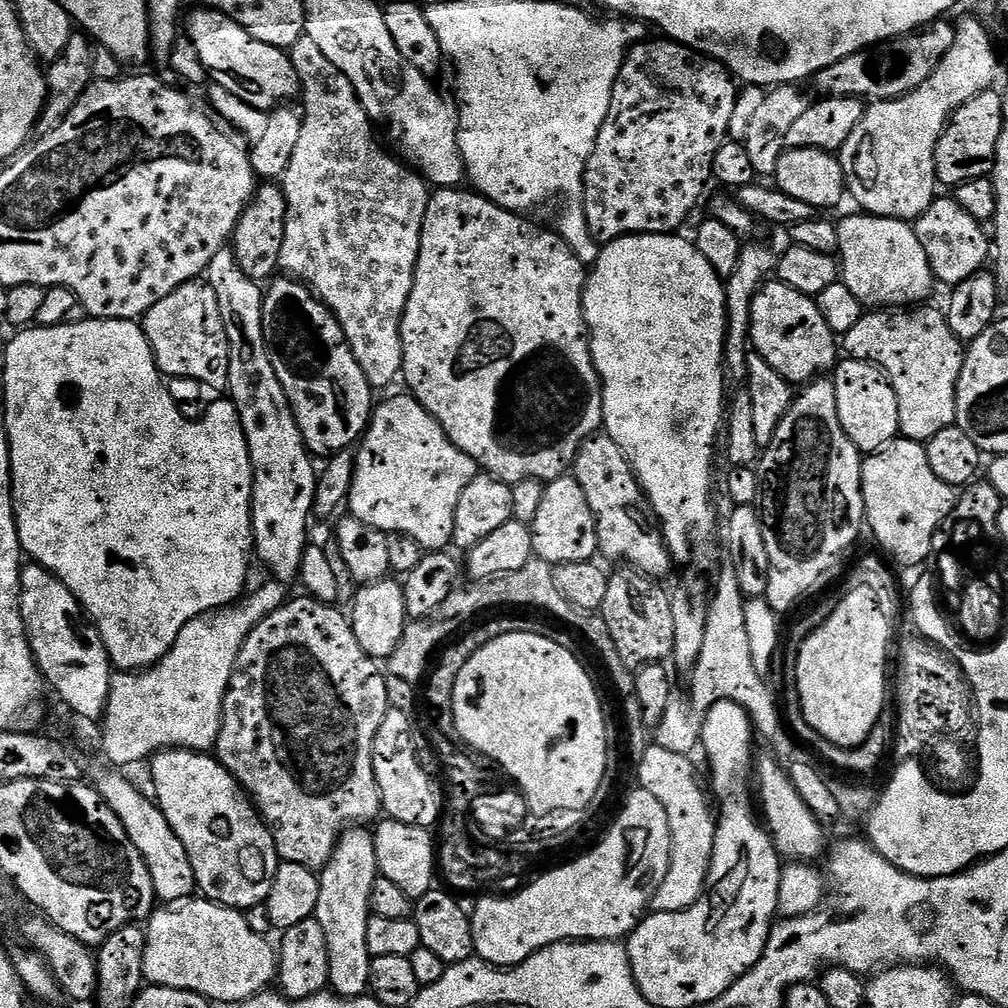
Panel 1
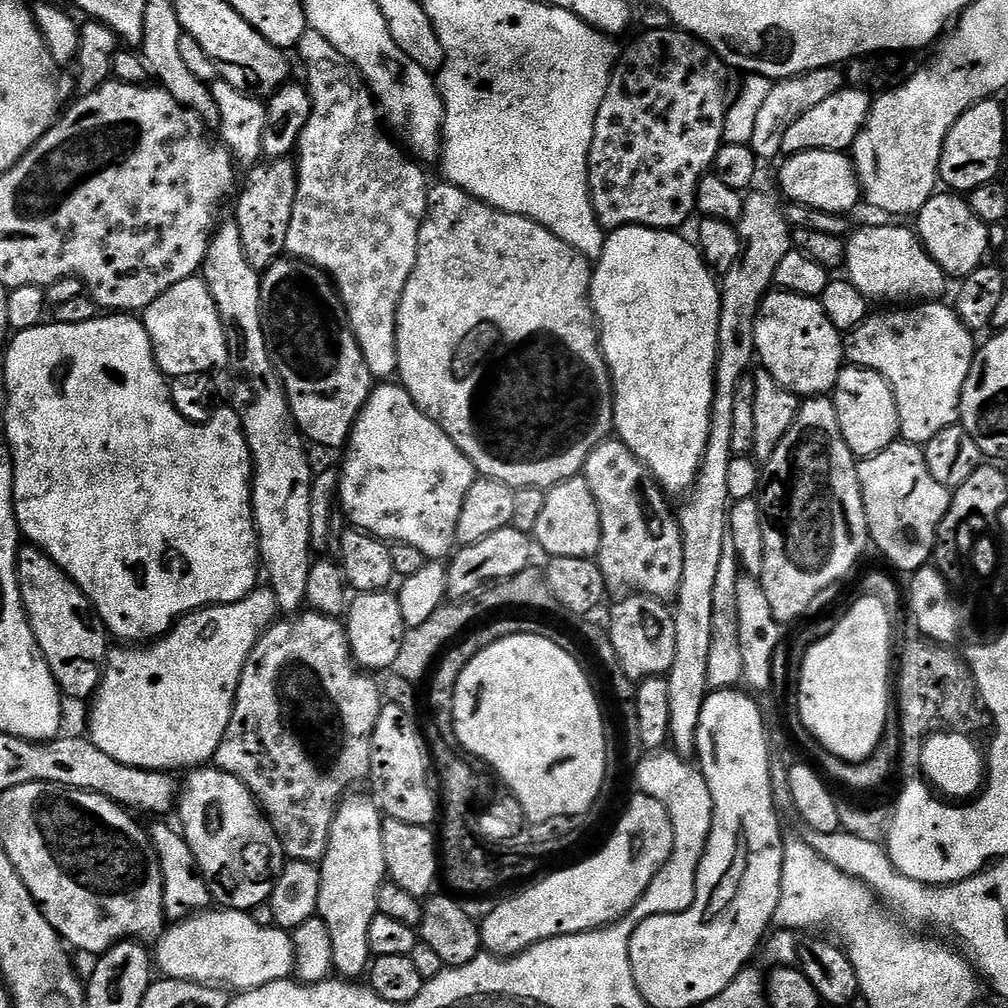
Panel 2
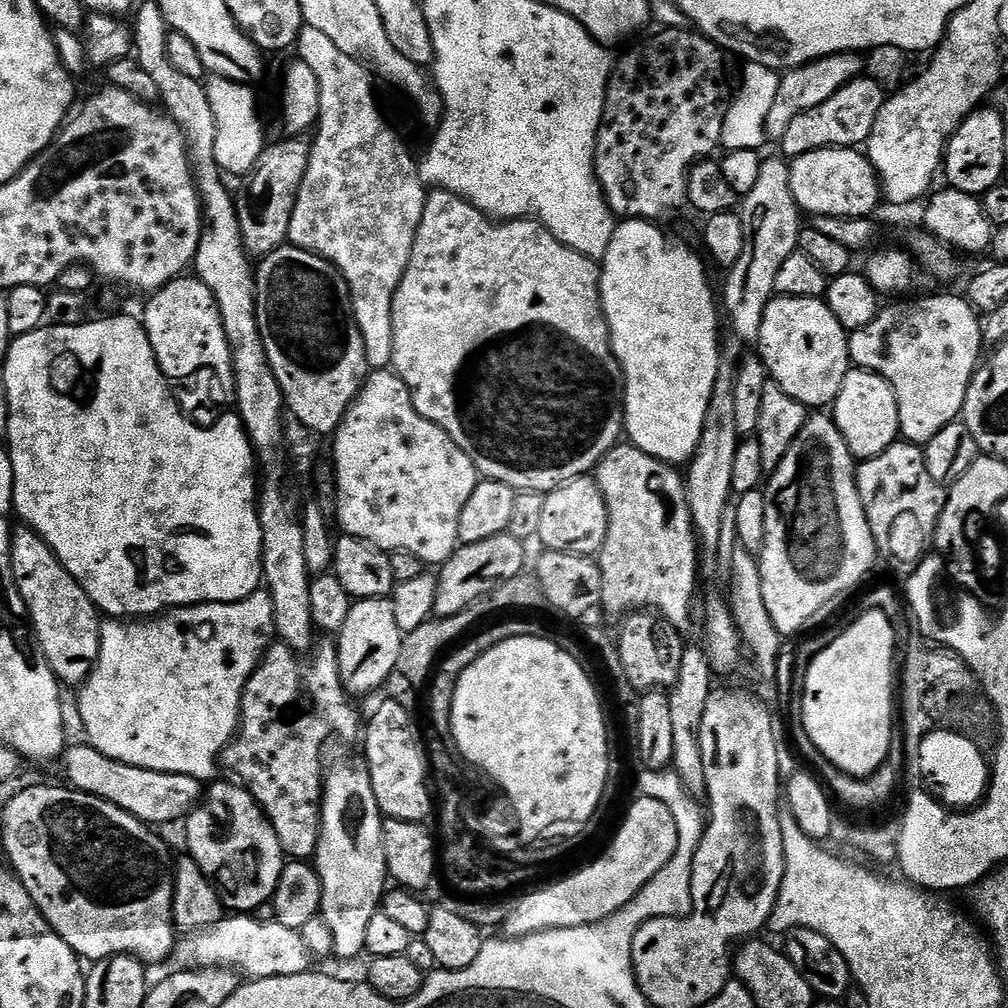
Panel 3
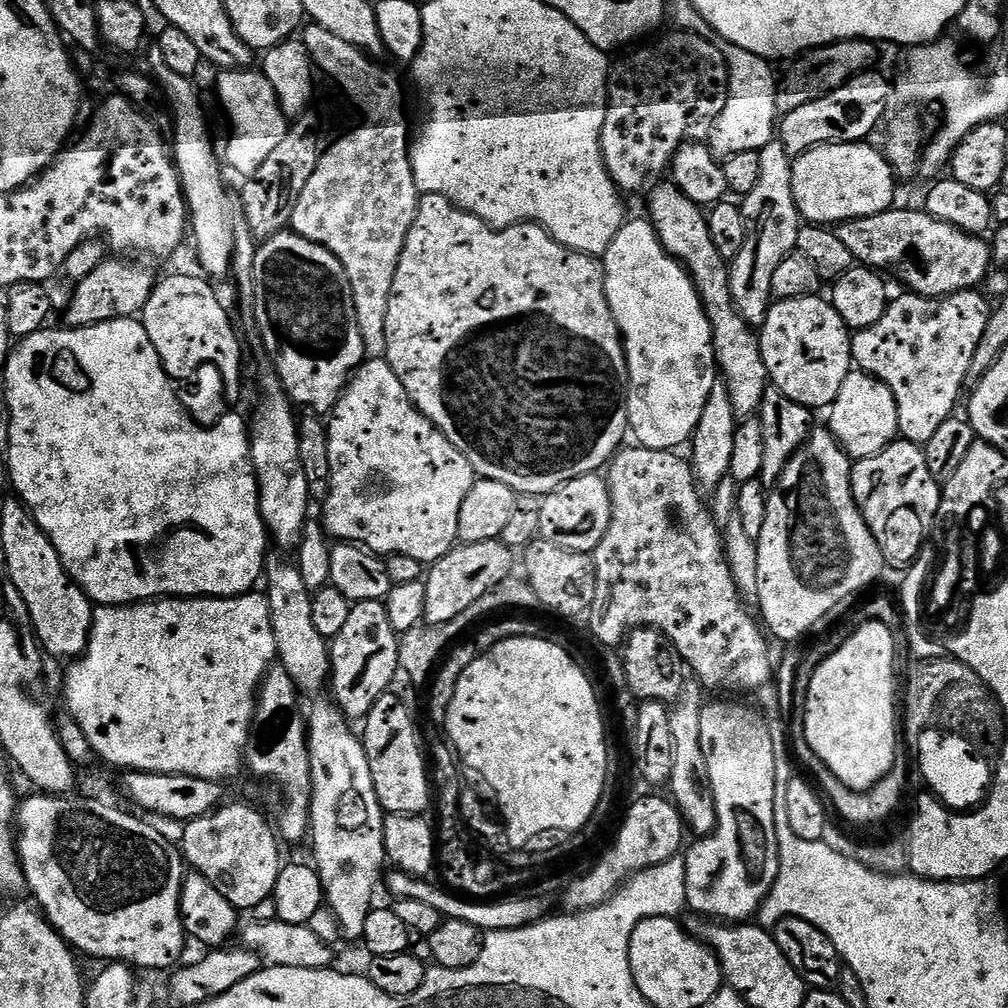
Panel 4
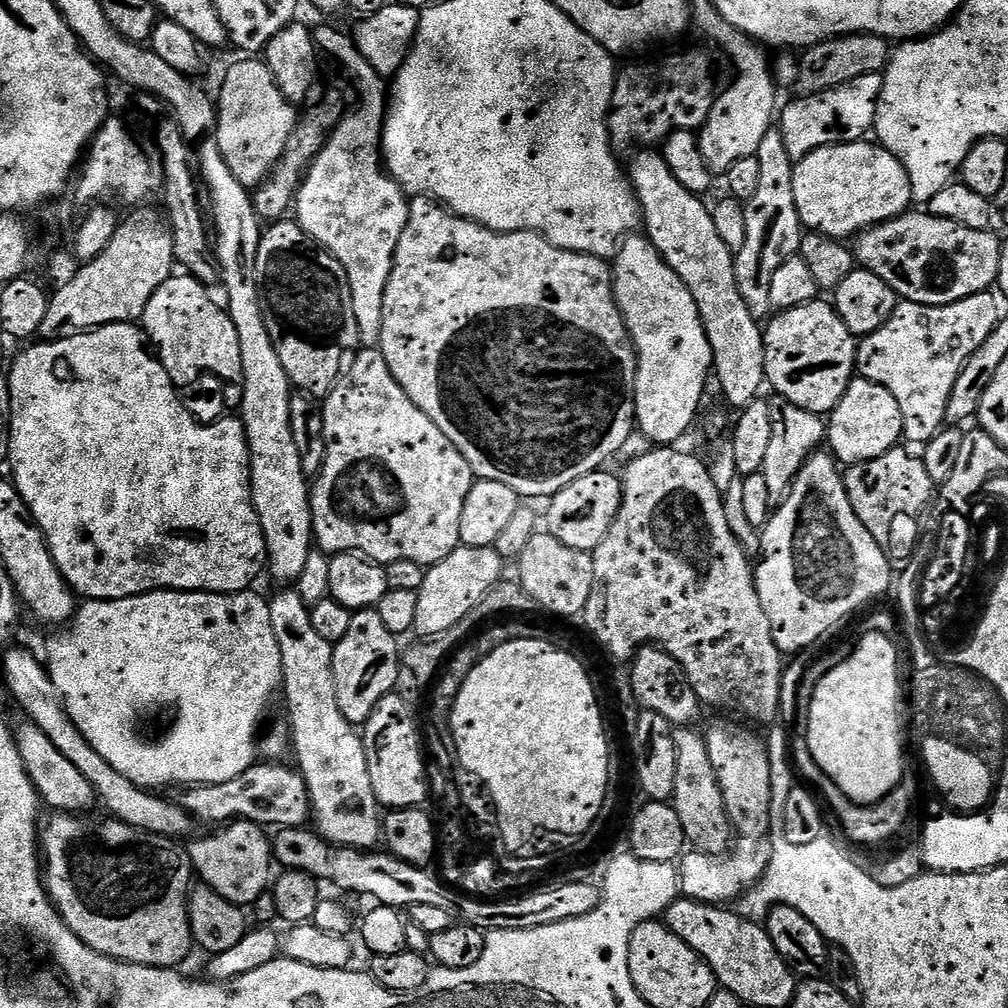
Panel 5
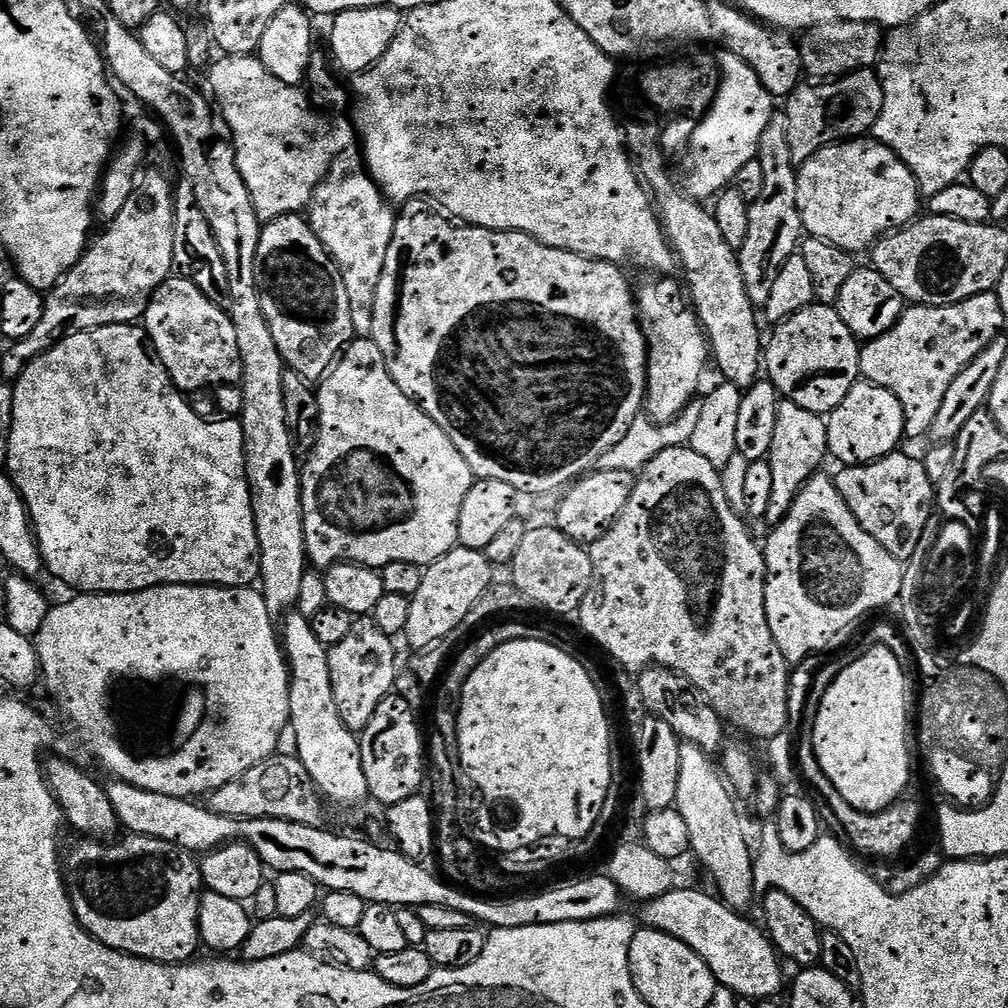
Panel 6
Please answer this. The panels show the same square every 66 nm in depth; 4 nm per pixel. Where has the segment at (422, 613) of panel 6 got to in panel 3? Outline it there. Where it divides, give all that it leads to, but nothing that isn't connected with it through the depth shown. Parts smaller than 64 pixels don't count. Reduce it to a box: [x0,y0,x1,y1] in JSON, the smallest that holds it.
[436,534,525,616]

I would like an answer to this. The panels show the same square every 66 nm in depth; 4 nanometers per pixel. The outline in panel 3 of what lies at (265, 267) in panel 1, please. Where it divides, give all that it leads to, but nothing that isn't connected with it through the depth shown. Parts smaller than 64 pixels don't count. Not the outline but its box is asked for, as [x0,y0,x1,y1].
[235,135,312,258]

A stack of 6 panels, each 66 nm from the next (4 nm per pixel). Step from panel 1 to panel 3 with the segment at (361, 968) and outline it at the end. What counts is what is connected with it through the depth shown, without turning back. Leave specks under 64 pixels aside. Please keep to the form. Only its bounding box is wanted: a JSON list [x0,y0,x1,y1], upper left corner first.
[314,763,390,960]

